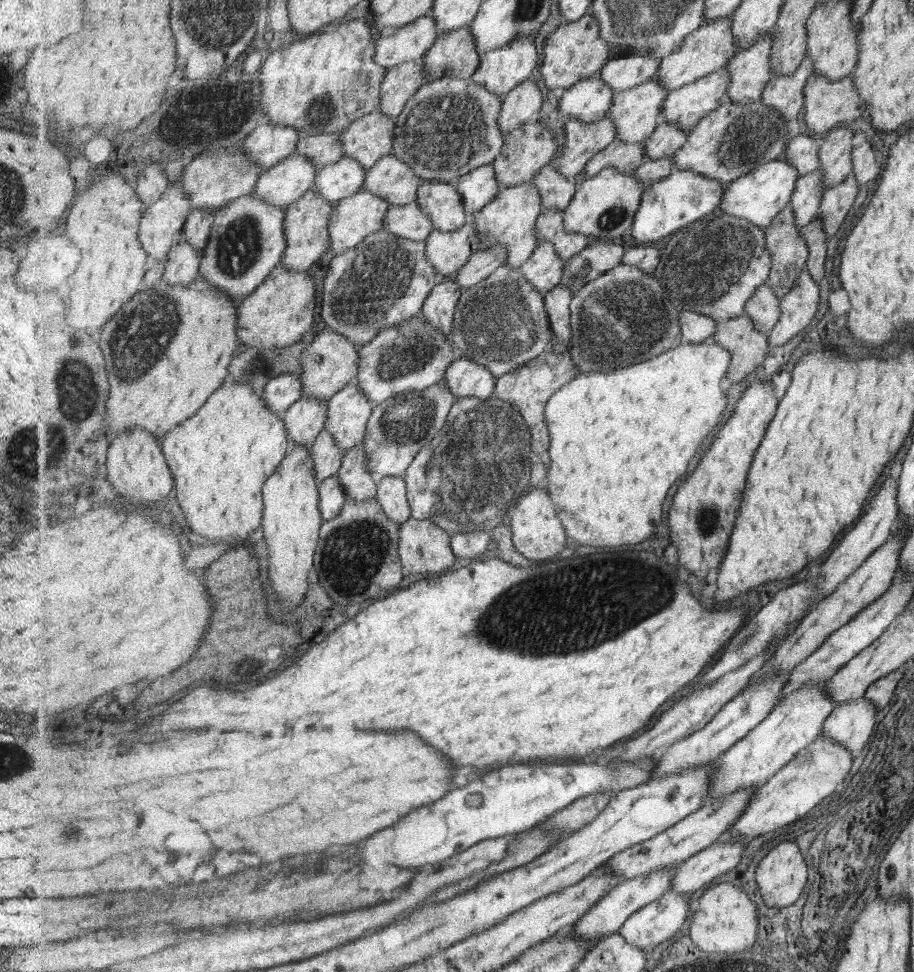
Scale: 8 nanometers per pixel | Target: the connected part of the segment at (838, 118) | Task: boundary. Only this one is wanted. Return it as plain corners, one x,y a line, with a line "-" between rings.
813,74
805,85
805,114
803,121
816,136
824,136
844,123
852,123
868,112
869,106
861,96
855,78
848,75
839,82
831,82
823,74

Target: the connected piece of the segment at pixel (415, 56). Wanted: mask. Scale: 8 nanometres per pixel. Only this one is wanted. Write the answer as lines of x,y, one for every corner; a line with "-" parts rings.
426,15
408,26
382,34
377,40
375,62
390,69
401,62
421,60
435,44
438,35
435,20

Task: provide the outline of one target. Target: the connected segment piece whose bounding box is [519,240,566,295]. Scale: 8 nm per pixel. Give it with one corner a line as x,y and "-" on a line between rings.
545,240
540,242
531,258
524,262
519,270
541,294
545,295
560,284
561,279
563,279
565,262
557,254
555,244

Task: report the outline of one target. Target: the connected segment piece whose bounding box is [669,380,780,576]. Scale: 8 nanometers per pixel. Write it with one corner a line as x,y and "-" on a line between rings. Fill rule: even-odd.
753,382
739,399
733,415
725,426
719,430
714,441
705,451
697,470
679,486
679,498
673,498
669,510
673,526
673,542
679,544
681,564
691,558
693,572
705,576
703,568
721,566
724,560
733,528
740,513
743,494
748,482
758,449
761,446
770,423
774,420
779,408
779,398
775,396
773,382
-
679,506
679,516
677,516

